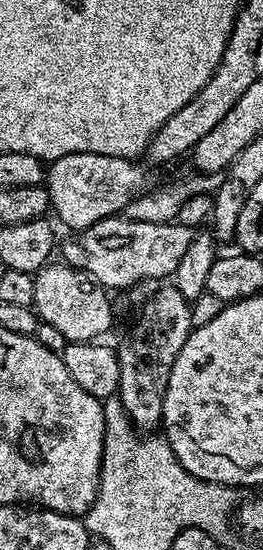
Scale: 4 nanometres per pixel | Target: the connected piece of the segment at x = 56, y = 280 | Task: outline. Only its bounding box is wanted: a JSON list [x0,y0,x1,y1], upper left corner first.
[34,260,114,342]

